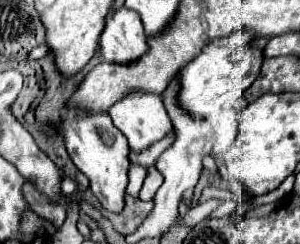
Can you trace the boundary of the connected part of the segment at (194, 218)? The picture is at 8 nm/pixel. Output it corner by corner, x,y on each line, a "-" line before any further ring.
212,198
205,202
200,202
196,207
191,207
183,219
182,224
194,227
197,223
205,219
214,209
223,203
222,199

